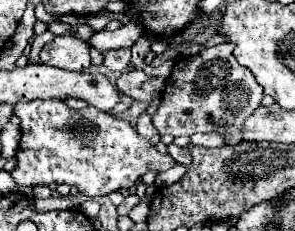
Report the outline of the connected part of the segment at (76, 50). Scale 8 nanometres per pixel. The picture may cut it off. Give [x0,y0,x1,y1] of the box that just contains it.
[40,36,90,70]

